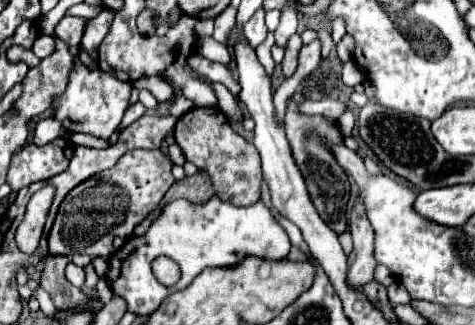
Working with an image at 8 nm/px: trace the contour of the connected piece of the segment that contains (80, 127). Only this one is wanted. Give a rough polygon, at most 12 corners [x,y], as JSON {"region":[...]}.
{"region":[[75,56],[51,104],[67,132],[109,138],[129,106],[129,82]]}

